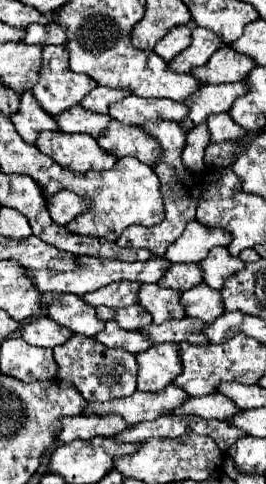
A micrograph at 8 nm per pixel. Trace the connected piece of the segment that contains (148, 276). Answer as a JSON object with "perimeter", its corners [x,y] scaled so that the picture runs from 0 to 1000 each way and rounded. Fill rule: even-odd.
{"perimeter":[[[282,529],[289,554],[274,562],[132,562],[102,558],[102,570],[132,583],[132,595],[154,603],[267,603],[289,612],[312,612],[320,603],[350,603],[395,587],[447,583],[447,579],[492,579],[492,583],[590,583],[613,562],[628,558],[620,533],[568,533],[553,541],[455,541],[455,537],[372,537],[342,529]]]}

